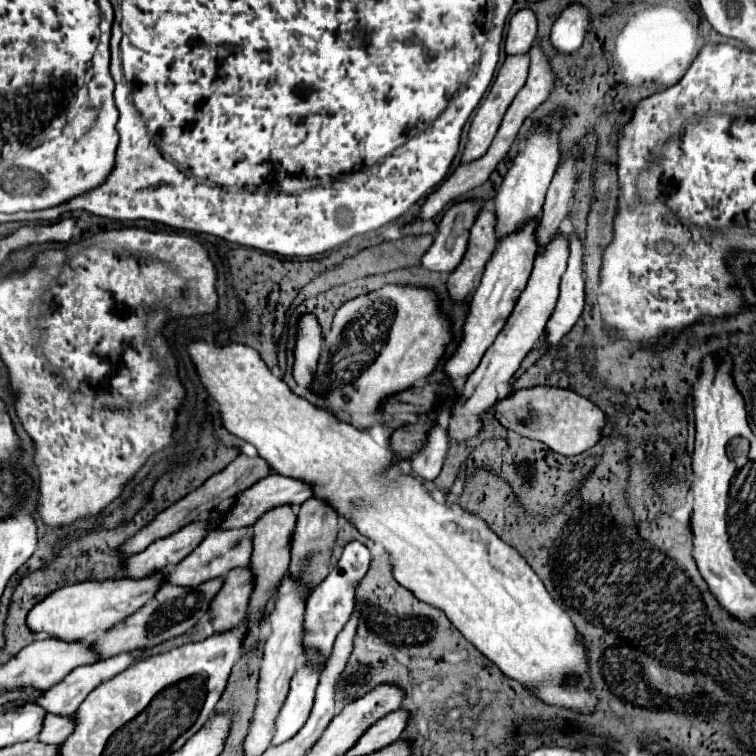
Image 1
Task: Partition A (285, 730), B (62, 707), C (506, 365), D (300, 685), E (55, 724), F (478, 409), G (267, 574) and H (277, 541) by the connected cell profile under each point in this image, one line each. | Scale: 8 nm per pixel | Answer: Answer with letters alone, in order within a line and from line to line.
A D
B
C F
E
G H

